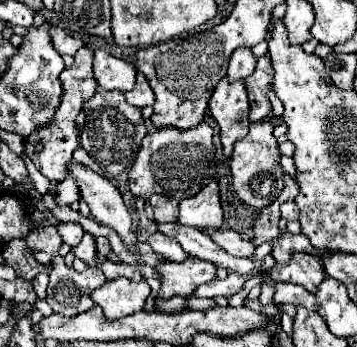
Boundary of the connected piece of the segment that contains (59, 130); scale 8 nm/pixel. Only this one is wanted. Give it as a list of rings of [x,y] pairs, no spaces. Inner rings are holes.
[[[82,47],[76,55],[74,55],[74,65],[66,67],[60,73],[60,81],[62,81],[62,99],[60,105],[56,109],[54,121],[38,127],[36,131],[32,131],[26,139],[24,139],[24,151],[26,155],[32,159],[32,163],[36,165],[36,169],[48,177],[48,179],[66,179],[68,177],[68,163],[72,161],[72,153],[80,147],[80,129],[76,125],[76,117],[82,111],[82,105],[92,99],[92,95],[98,89],[98,83],[94,79],[92,73],[92,49],[90,47]]]

